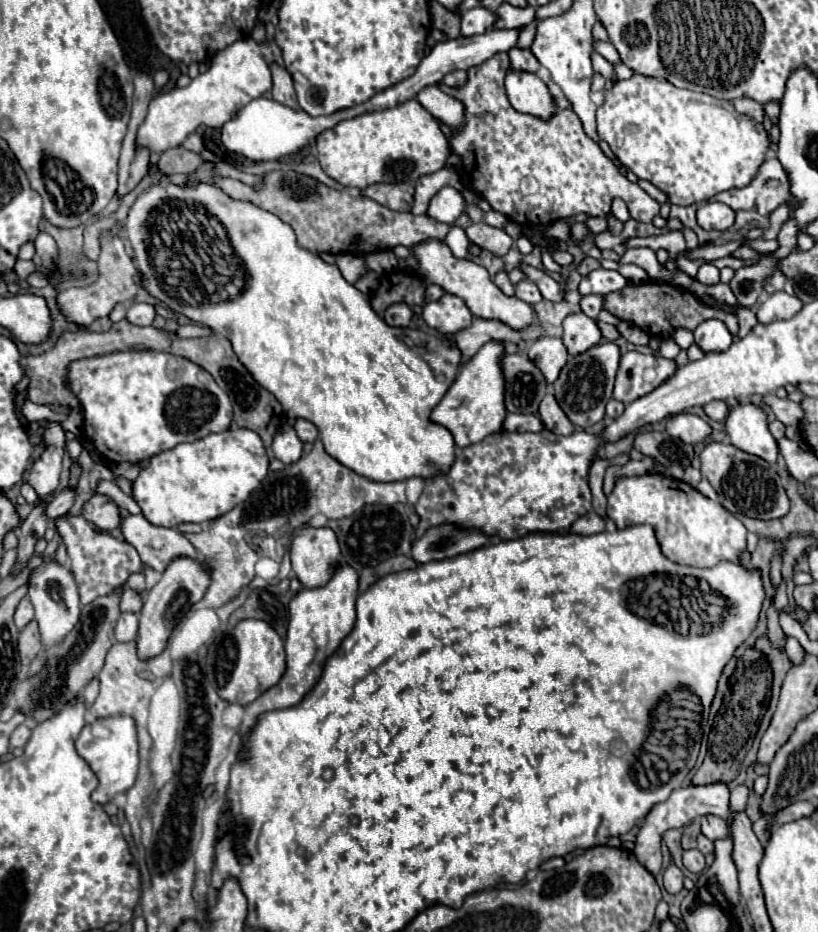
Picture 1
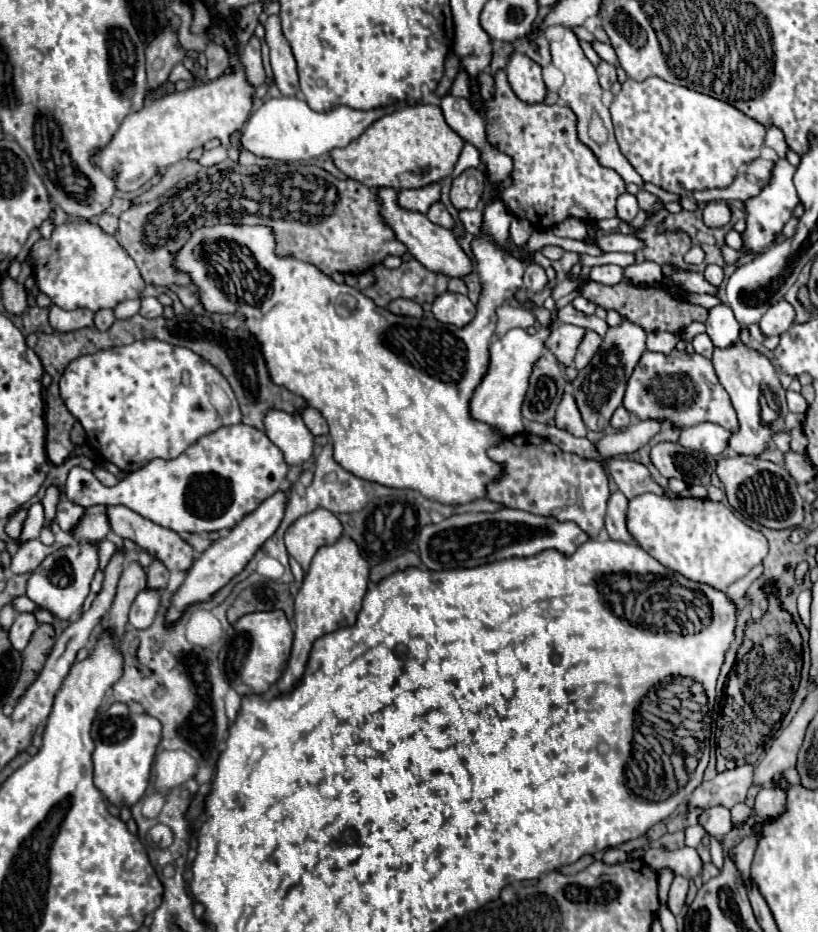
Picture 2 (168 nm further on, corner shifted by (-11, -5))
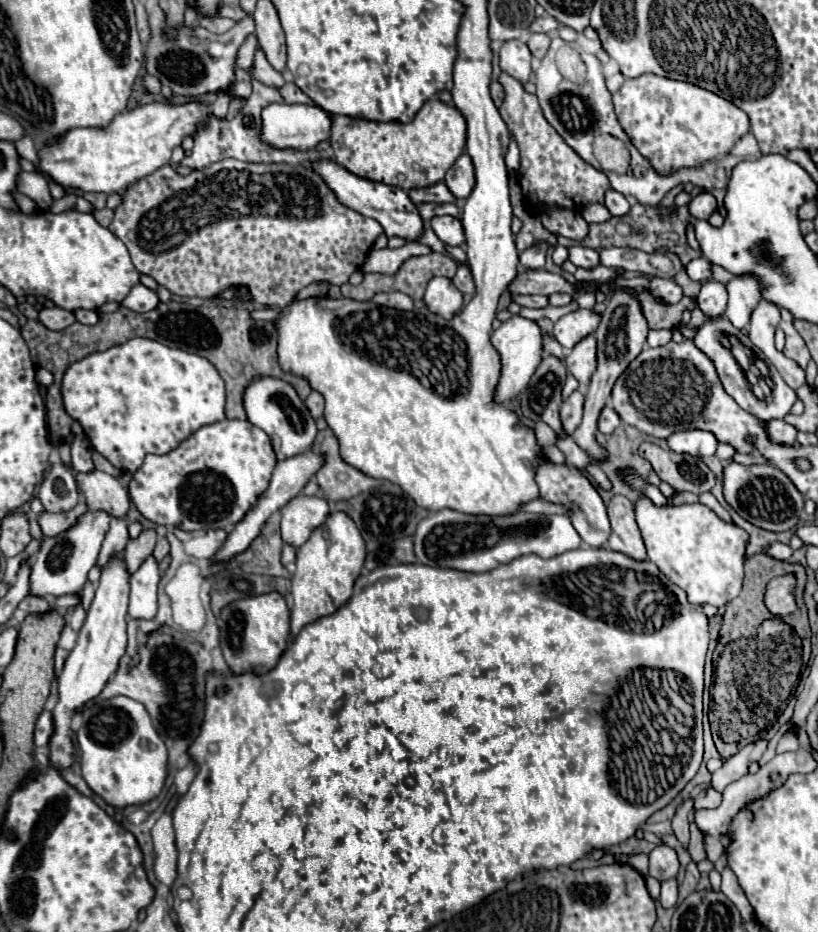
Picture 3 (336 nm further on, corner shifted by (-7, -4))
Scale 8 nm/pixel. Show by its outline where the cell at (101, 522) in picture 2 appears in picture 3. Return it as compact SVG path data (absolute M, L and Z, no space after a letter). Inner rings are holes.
M80 501L72 511L66 511L66 513L48 513L48 511L42 511L38 515L38 525L40 525L40 529L42 529L42 533L46 537L54 537L54 535L66 531L68 527L72 527L86 509L88 509L86 503Z

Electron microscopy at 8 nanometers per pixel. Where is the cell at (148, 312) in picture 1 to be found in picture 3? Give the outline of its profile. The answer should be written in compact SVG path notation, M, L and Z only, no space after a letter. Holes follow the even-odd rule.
M142 283L134 285L134 289L120 301L120 307L132 309L136 313L144 313L144 311L152 311L156 305L160 303L156 291L144 287Z

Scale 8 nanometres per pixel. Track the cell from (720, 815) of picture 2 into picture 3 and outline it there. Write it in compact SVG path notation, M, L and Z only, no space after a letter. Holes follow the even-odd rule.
M714 787L704 789L704 791L694 799L694 807L696 807L696 809L702 809L702 807L714 809L714 807L718 807L720 803L722 803L722 793L718 793Z

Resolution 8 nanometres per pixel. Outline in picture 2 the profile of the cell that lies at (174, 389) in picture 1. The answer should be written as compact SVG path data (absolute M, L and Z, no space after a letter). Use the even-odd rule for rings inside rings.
M138 340L128 346L100 350L96 354L86 354L68 364L60 378L60 394L68 410L80 420L86 430L88 442L112 464L116 464L124 474L140 470L154 458L176 458L198 438L212 434L222 426L234 424L230 416L224 416L222 410L212 402L212 386L220 386L224 394L232 402L232 414L236 408L236 424L242 422L242 414L236 406L234 394L226 382L226 378L210 366L210 362L202 360L188 348L172 346L162 340Z

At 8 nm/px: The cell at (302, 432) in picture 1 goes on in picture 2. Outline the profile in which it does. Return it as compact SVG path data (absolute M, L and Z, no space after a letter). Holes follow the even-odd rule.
M306 408L306 410L302 412L302 418L304 418L308 430L310 430L314 436L328 436L326 420L318 414L318 410L314 410L314 408Z

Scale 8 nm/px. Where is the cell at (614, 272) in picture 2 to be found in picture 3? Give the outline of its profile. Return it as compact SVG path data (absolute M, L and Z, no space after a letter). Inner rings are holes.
M570 245L568 247L568 259L576 267L584 267L584 269L592 269L598 265L598 253L594 249L582 247L582 245Z

